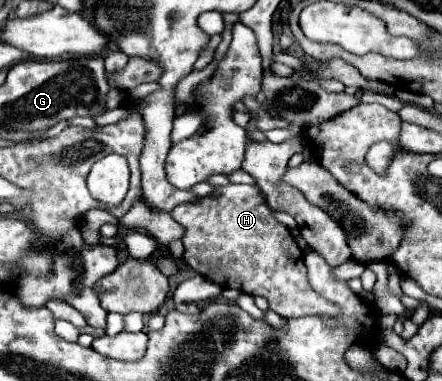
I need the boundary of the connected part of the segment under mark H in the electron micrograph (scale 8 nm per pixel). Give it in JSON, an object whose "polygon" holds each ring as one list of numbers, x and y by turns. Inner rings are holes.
{"polygon":[[231,183,227,187,217,187,215,197,177,205,171,211,171,217,185,229,185,261,203,277,219,283,219,274,225,276,227,287,265,297,269,307,285,319,337,315,337,307,317,295,307,283,307,269,299,245,291,231,273,217,257,185],[221,266,225,267,219,270]]}

